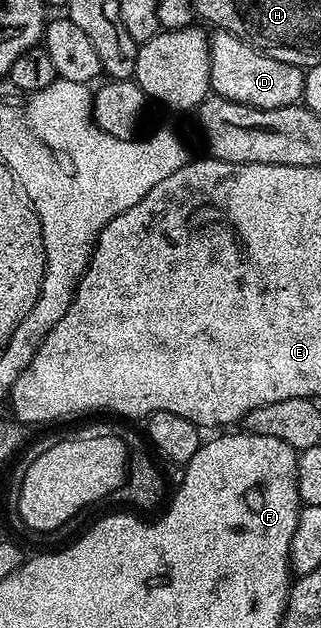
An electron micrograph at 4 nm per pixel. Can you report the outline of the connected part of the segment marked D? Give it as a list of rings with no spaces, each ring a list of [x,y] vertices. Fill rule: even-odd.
[[[217,31],[214,34],[209,37],[209,88],[216,96],[256,109],[278,109],[302,100],[305,92],[302,66],[271,59],[230,33]]]

